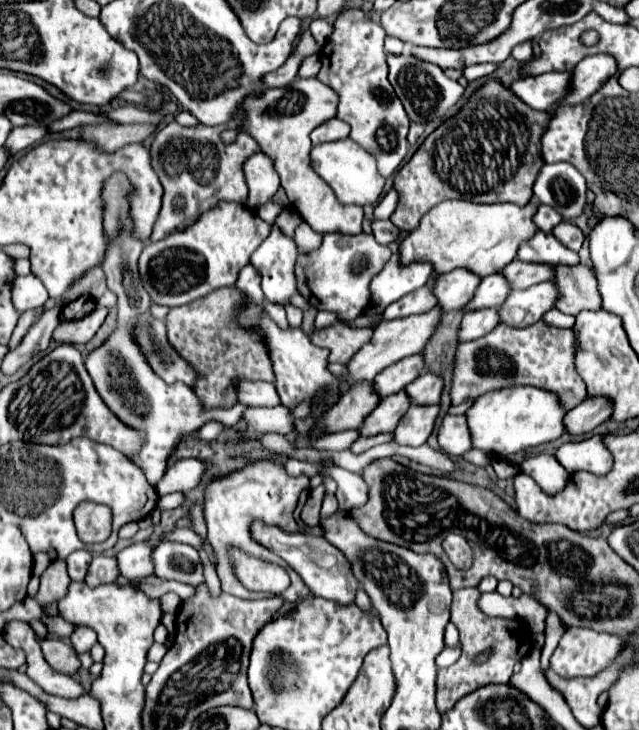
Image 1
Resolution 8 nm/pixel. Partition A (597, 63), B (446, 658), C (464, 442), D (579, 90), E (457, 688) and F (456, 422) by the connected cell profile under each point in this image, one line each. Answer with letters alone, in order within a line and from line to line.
A D
B
C F
E

